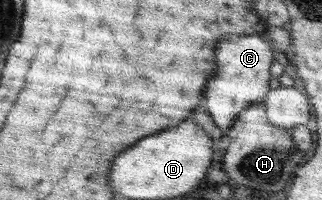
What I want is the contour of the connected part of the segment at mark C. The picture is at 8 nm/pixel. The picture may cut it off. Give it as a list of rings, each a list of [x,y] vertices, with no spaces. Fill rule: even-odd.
[[[243,35],[231,40],[221,40],[221,50],[217,46],[215,56],[216,69],[214,75],[206,82],[203,101],[206,102],[206,112],[212,116],[213,122],[221,128],[225,136],[235,117],[248,106],[263,103],[270,91],[274,46],[265,35]]]

